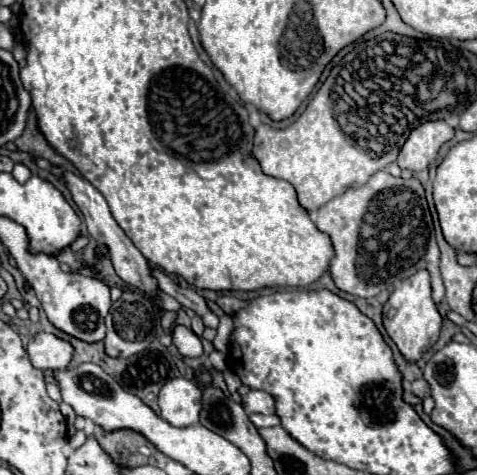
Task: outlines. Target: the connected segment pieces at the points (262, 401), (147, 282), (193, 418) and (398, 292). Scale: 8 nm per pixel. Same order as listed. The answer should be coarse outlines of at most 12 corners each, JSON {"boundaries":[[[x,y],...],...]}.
{"boundaries":[[[262,390],[242,396],[246,414],[274,414],[274,398]],[[64,174],[86,226],[116,274],[156,298],[148,260],[90,182]],[[168,380],[158,394],[160,416],[172,426],[194,426],[200,388]],[[428,270],[402,280],[384,328],[408,362],[436,344],[442,314]]]}

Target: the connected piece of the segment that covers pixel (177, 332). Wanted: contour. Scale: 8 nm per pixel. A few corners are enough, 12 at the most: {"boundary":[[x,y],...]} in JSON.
{"boundary":[[184,326],[172,334],[182,356],[202,354],[200,338]]}

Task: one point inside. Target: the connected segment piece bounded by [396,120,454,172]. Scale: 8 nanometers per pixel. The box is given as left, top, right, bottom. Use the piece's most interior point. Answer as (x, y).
(420, 149)

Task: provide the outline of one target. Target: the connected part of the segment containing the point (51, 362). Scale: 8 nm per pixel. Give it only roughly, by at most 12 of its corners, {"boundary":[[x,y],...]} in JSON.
{"boundary":[[38,332],[26,346],[38,370],[64,370],[72,346]]}

